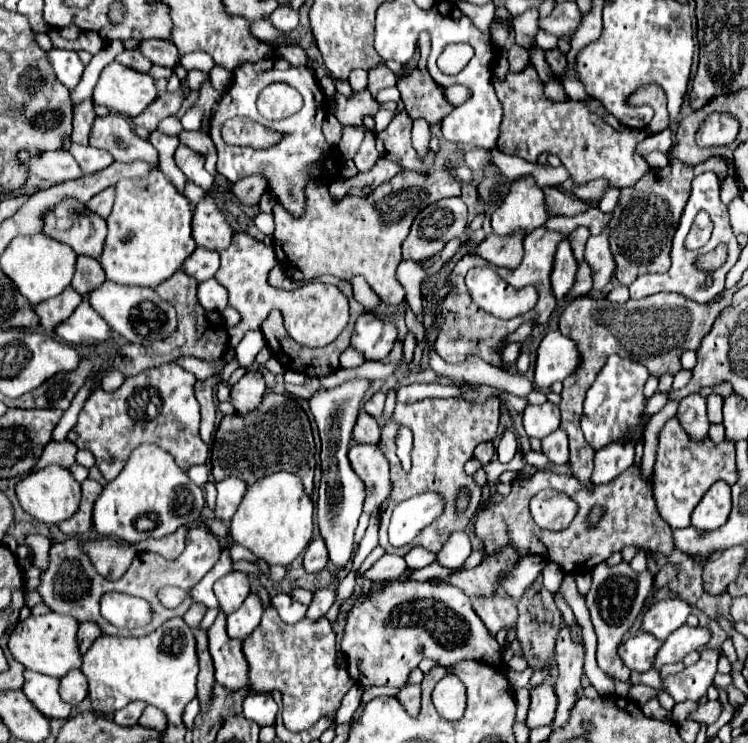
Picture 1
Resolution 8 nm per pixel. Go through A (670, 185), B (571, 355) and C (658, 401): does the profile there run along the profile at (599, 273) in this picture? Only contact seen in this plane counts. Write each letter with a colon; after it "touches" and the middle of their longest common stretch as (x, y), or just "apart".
A: touches (611, 251)
B: apart
C: apart

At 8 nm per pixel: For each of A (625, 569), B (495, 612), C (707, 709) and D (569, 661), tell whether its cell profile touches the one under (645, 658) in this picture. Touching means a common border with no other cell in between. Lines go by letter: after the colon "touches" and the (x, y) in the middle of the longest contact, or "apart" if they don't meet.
A: touches (621, 658)
B: apart
C: apart
D: apart

